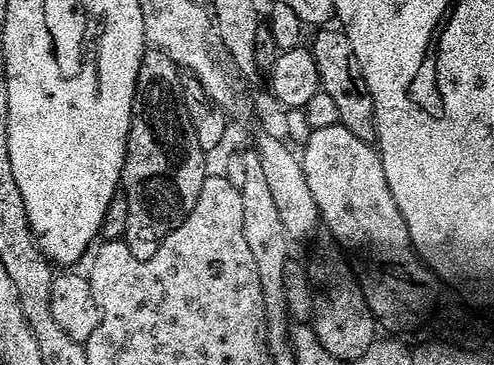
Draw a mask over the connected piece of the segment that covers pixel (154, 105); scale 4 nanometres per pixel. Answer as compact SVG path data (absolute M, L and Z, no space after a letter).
M148 49L140 58L119 186L126 197L126 229L122 242L139 259L153 255L164 236L194 209L206 174L205 152L192 136L184 104L178 98L180 73L178 64L161 51Z

